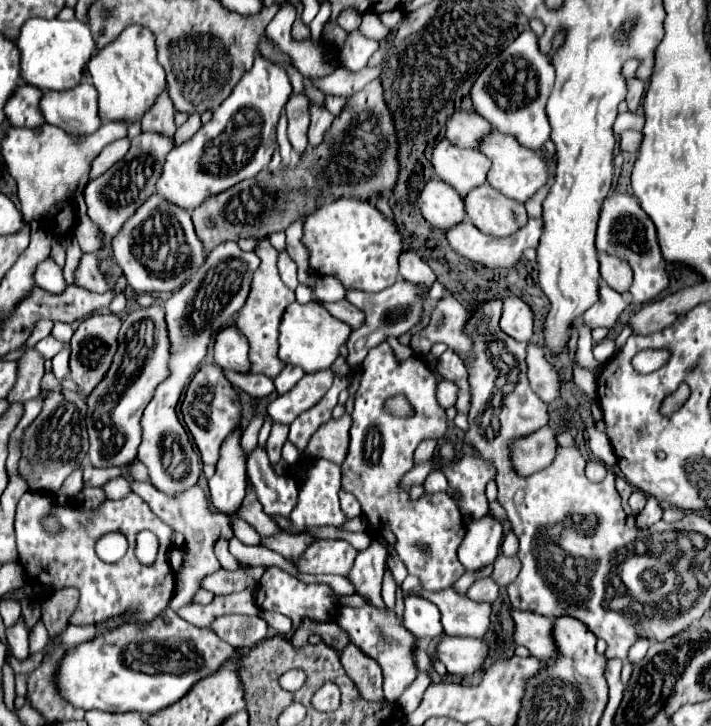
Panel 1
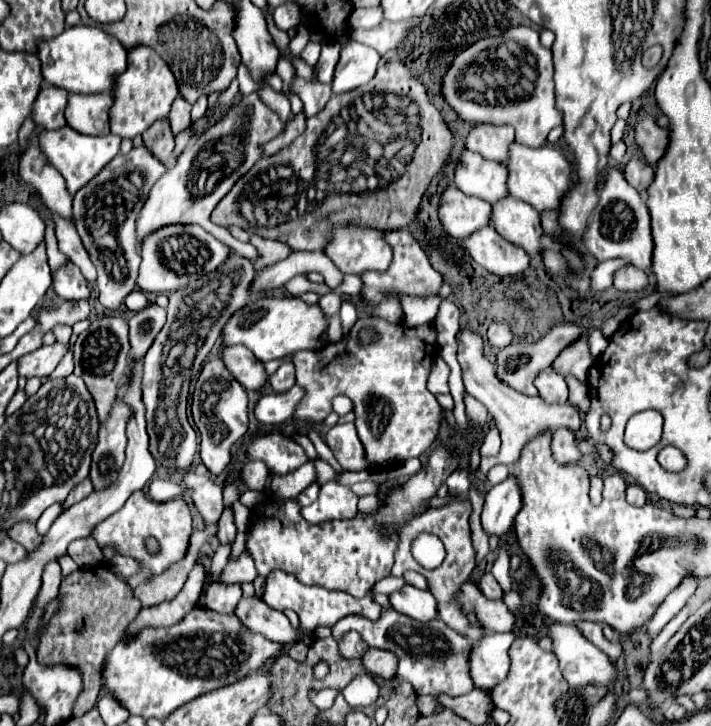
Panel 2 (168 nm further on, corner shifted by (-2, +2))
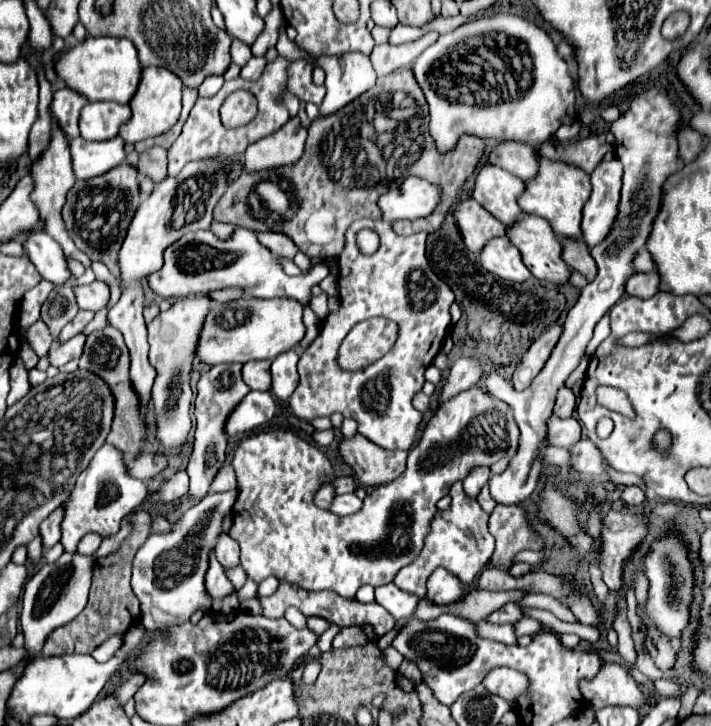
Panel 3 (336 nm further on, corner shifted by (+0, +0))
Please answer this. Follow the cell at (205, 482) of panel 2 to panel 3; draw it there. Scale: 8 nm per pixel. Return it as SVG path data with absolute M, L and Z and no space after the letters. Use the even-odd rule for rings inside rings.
M142 454L134 460L128 460L128 472L138 480L148 480L161 473L168 465L168 459L163 455Z

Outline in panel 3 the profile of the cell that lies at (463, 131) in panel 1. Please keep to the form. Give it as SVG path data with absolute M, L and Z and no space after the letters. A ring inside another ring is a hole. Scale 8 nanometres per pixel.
M516 140L498 142L488 154L488 162L494 166L500 166L502 170L522 180L532 178L538 168L536 158L534 158L534 148Z

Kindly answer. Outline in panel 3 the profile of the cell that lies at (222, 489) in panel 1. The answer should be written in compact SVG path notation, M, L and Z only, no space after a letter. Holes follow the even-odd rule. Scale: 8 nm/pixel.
M220 534L218 542L214 546L214 554L216 554L218 562L224 568L230 568L230 566L240 564L240 558L238 558L238 542L234 542L228 534Z

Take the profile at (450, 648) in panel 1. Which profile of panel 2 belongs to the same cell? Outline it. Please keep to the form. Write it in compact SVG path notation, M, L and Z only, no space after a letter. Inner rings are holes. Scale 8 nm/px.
M514 632L486 634L480 644L474 644L470 654L470 676L478 688L492 690L496 684L506 680L510 658L508 648L516 640Z

